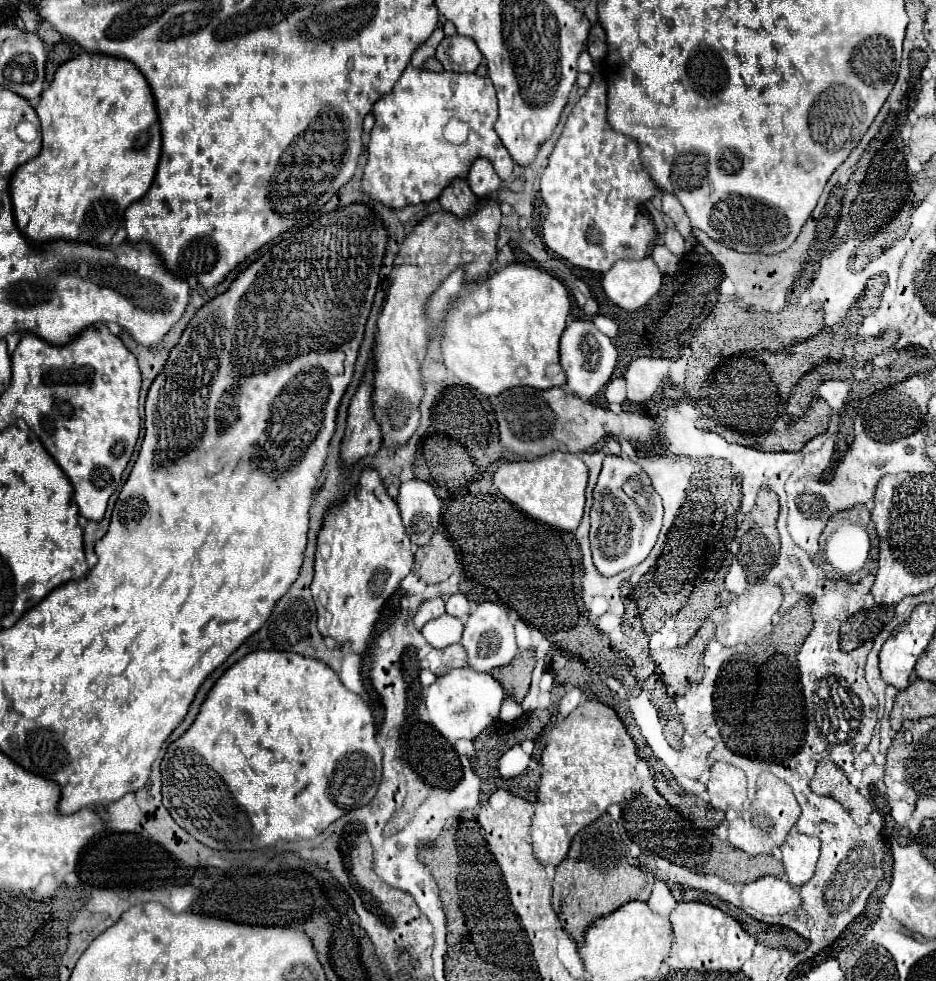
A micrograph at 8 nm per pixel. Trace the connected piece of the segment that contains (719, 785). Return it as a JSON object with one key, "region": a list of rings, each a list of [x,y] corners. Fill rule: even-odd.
{"region":[[[713,762],[707,774],[707,794],[717,810],[741,810],[747,798],[743,770],[725,762]]]}

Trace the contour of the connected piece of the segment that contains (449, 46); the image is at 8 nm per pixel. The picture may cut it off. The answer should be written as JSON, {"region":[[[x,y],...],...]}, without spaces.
{"region":[[[455,34],[439,44],[435,58],[449,72],[475,72],[483,56],[471,38]]]}

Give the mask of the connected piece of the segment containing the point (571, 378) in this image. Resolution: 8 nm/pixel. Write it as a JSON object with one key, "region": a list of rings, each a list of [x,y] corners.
{"region":[[[589,320],[571,322],[561,336],[561,366],[567,372],[567,386],[575,396],[589,400],[611,380],[615,370],[615,346],[609,336],[599,332]]]}

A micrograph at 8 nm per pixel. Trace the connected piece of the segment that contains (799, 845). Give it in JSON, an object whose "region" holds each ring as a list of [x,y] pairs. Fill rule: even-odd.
{"region":[[[789,834],[781,846],[785,874],[791,886],[799,888],[811,880],[819,860],[819,838],[805,834]]]}

